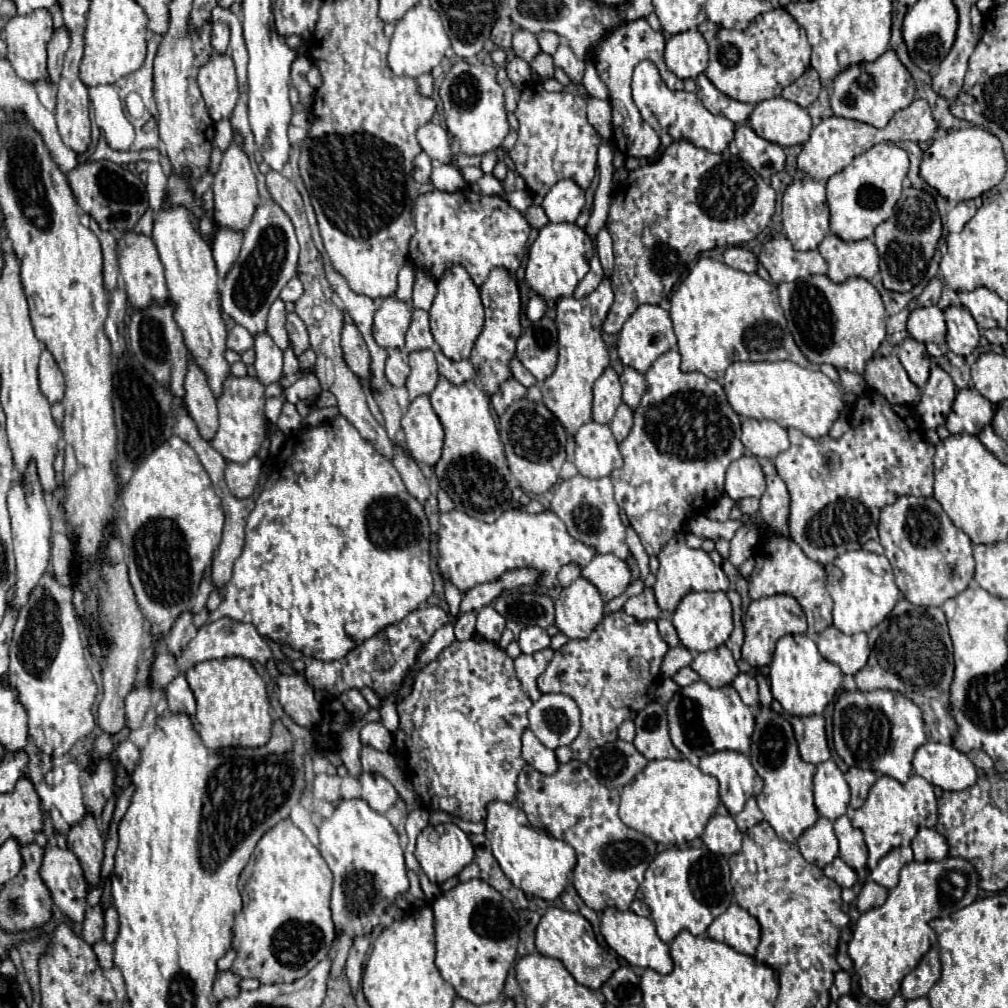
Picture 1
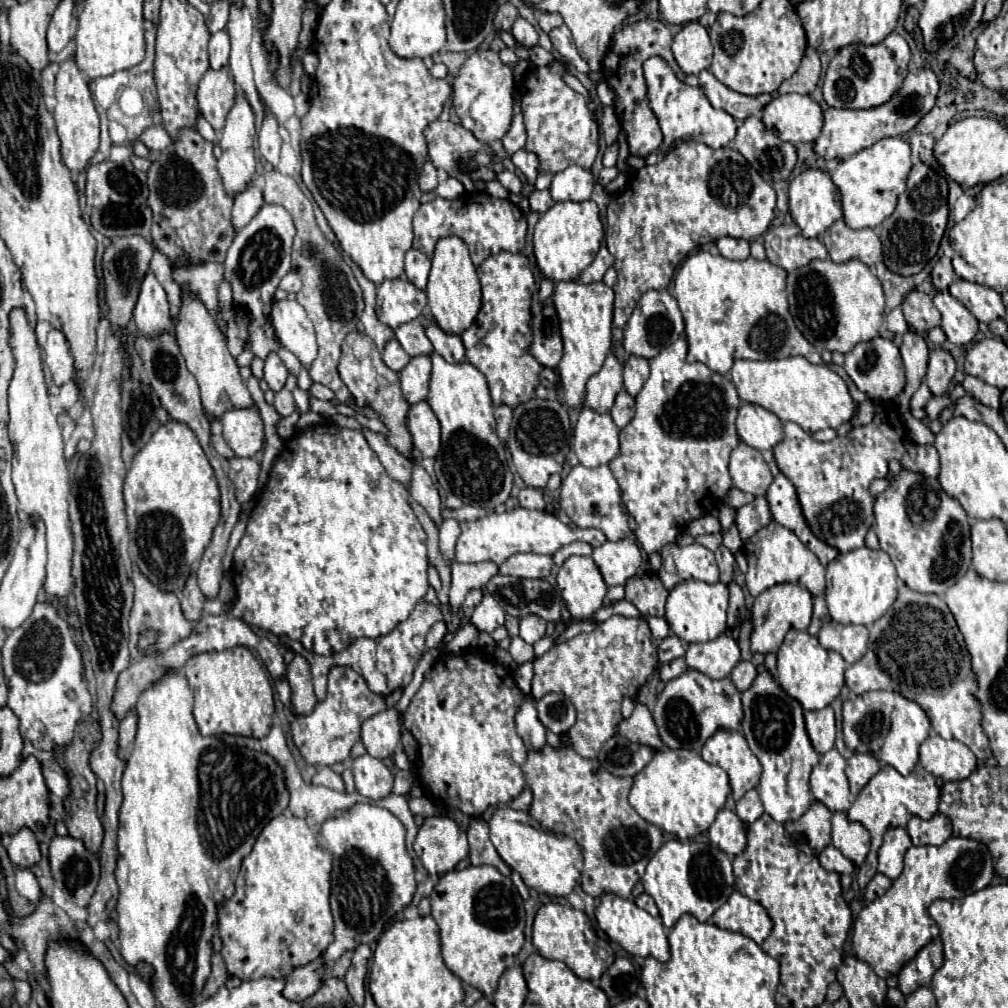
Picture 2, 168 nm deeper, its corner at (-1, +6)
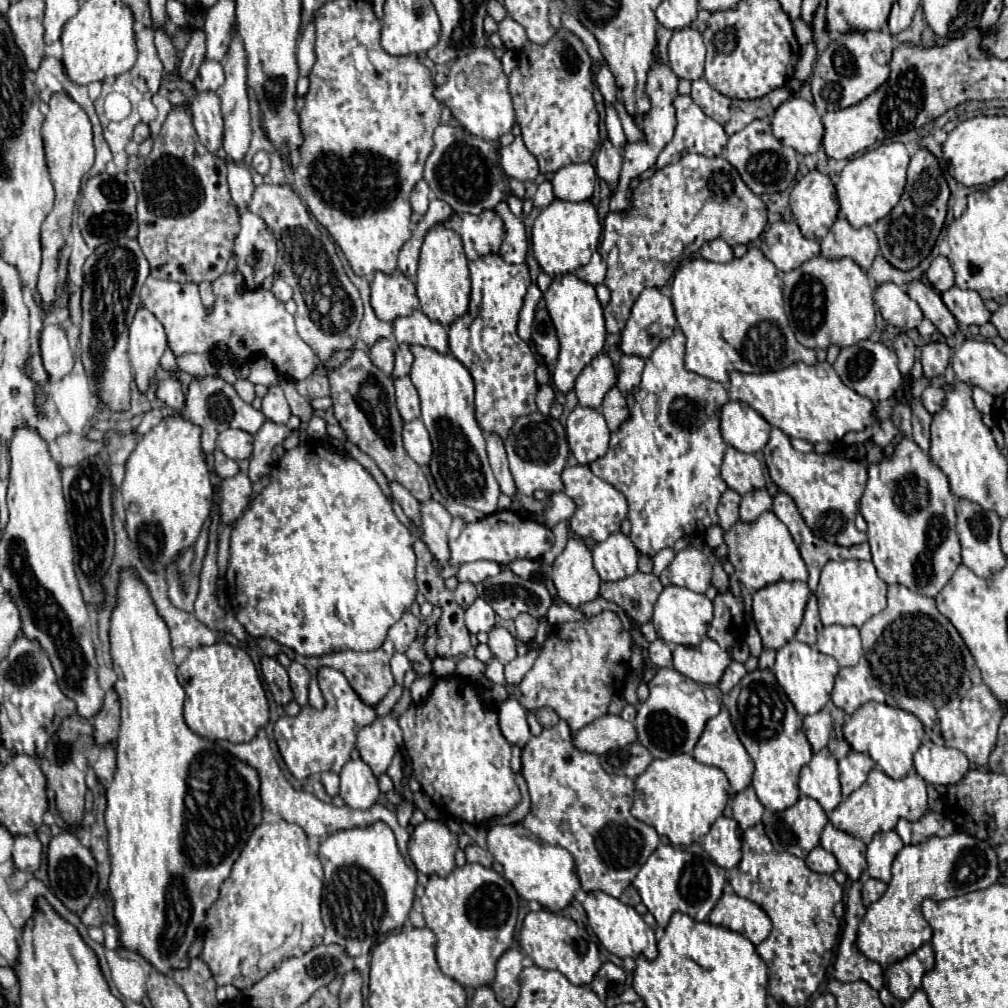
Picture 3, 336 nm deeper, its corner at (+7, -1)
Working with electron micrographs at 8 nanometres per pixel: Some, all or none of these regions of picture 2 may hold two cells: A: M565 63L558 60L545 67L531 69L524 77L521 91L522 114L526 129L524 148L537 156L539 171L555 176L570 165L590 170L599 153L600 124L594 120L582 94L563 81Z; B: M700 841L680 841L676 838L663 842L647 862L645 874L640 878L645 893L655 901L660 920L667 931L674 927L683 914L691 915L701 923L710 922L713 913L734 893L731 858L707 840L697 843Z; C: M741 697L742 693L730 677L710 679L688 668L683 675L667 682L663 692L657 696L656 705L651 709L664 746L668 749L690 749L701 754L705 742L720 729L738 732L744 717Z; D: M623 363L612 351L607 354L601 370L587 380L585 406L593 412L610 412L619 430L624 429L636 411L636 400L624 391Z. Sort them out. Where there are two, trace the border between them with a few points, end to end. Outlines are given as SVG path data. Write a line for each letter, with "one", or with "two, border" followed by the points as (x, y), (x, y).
A: one
B: one
C: one
D: two, border (623, 390), (614, 398), (610, 412)

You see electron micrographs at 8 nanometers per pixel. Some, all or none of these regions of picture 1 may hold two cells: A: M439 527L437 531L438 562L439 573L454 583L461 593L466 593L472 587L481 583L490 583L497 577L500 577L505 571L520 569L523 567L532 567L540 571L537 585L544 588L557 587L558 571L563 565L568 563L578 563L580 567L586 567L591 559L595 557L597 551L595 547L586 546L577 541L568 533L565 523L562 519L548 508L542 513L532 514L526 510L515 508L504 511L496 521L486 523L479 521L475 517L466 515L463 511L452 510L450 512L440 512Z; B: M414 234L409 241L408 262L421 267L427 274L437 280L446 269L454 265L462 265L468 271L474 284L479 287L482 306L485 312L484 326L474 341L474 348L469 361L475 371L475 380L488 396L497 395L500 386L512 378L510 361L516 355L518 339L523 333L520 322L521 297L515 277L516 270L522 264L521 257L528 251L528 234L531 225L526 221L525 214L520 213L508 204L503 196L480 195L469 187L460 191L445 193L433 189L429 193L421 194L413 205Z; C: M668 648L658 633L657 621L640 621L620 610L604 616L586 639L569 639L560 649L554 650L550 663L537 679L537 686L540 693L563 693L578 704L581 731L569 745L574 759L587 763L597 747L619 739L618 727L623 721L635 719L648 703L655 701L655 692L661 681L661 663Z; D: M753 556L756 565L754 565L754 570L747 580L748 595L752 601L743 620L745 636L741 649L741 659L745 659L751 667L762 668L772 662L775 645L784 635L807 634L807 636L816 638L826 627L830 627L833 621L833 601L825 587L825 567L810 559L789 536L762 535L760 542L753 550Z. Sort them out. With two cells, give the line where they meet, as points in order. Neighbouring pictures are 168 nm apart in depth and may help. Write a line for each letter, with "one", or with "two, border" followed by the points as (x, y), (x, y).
A: one
B: two, border (513, 274), (503, 266), (496, 266), (487, 275), (479, 288)
C: one
D: two, border (752, 600), (776, 593), (789, 594), (801, 607), (806, 617), (807, 633)

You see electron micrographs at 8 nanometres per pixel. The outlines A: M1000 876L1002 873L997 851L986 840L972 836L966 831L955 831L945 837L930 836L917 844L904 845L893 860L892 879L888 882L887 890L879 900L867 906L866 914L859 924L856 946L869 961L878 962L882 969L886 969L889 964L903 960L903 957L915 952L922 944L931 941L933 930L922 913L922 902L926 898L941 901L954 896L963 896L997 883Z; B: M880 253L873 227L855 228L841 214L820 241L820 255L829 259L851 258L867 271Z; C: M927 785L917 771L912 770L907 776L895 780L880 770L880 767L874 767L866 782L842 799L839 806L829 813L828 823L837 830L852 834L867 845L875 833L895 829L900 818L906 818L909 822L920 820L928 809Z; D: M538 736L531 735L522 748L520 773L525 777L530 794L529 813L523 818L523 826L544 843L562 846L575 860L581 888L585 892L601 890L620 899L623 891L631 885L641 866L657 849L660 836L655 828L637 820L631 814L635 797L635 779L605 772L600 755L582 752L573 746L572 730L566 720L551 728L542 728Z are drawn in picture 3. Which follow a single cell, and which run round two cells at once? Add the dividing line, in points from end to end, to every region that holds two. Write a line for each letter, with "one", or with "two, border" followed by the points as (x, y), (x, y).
A: one
B: one
C: one
D: one

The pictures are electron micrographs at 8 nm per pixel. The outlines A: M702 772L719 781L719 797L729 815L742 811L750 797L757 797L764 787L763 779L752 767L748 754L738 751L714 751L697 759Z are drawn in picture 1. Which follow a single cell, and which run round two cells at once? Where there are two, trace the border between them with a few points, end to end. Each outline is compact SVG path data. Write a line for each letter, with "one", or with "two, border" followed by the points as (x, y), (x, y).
A: one

